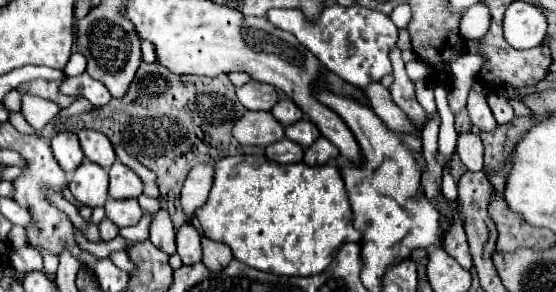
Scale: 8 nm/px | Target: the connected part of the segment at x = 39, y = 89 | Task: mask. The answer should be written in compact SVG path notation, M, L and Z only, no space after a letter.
M33 80L33 82L29 82L29 84L21 84L17 90L21 92L21 96L23 96L23 94L35 94L35 96L41 96L41 98L53 100L53 102L57 102L59 106L67 108L71 102L78 98L59 94L59 92L57 92L57 88L59 88L62 81L63 80Z

